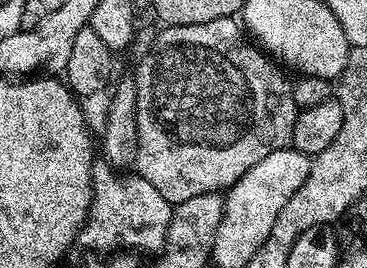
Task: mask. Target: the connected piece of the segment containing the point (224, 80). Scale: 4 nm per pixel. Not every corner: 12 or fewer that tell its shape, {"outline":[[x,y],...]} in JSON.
{"outline":[[234,18],[164,26],[133,167],[172,205],[291,142],[291,83]]}

